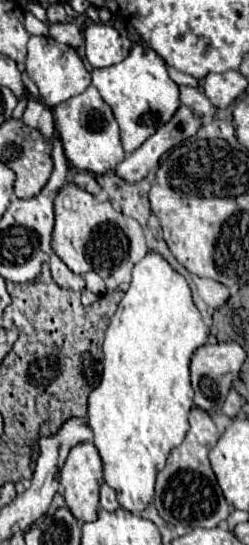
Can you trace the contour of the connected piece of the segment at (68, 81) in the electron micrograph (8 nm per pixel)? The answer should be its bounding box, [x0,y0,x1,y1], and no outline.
[25,36,91,106]

